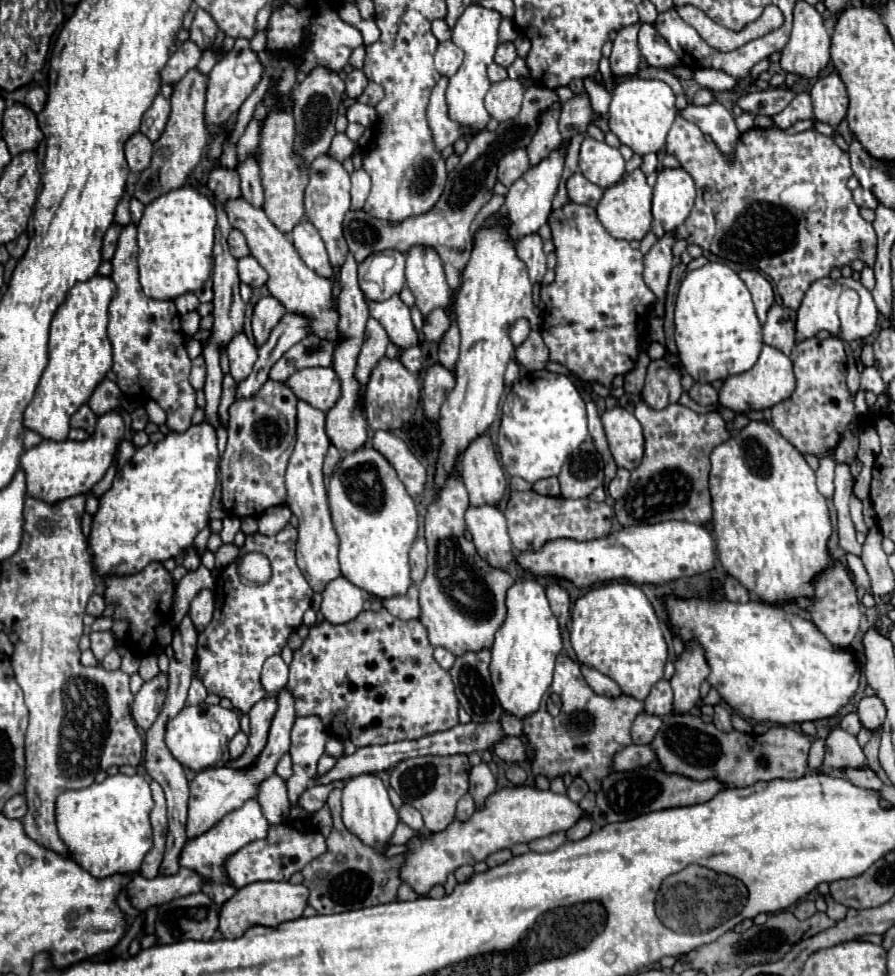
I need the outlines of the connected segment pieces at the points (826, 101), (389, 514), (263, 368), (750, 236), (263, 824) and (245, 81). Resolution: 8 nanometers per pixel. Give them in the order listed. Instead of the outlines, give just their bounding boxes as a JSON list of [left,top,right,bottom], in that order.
[[809,72,849,126],[327,448,417,600],[237,314,309,400],[667,116,875,310],[179,798,269,906],[205,38,263,126]]

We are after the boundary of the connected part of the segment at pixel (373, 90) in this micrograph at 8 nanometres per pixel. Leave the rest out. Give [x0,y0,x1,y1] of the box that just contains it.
[357,82,383,106]

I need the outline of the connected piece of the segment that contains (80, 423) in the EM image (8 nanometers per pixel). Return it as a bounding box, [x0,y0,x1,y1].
[71,404,97,434]

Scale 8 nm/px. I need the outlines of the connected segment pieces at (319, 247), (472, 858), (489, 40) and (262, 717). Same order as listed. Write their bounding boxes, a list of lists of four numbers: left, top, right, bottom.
[[291,220,333,278],[401,786,591,894],[447,6,501,134],[225,696,277,768]]

